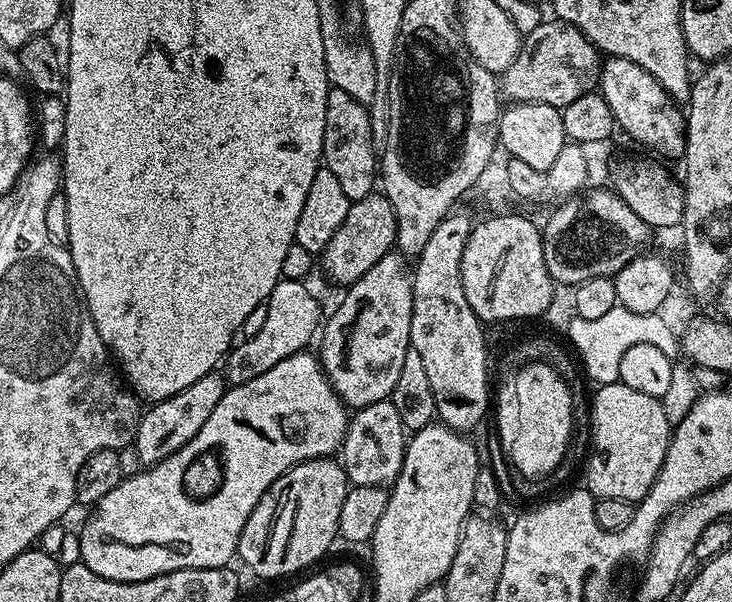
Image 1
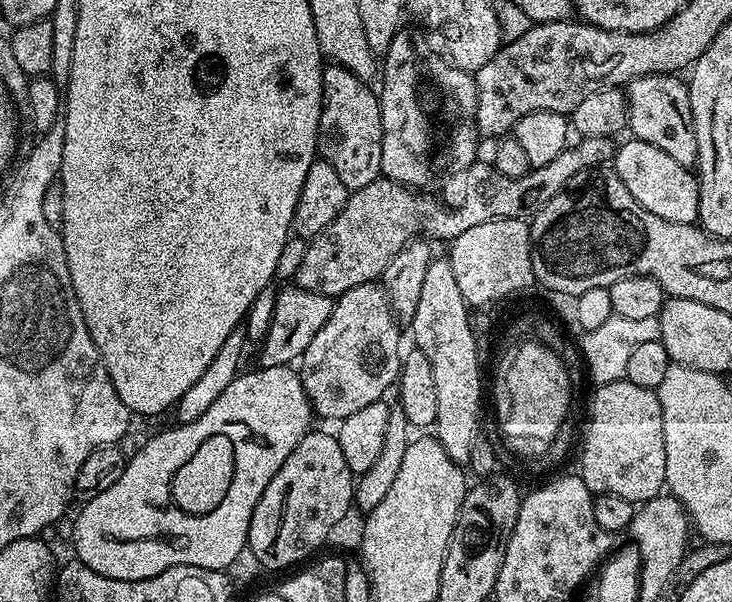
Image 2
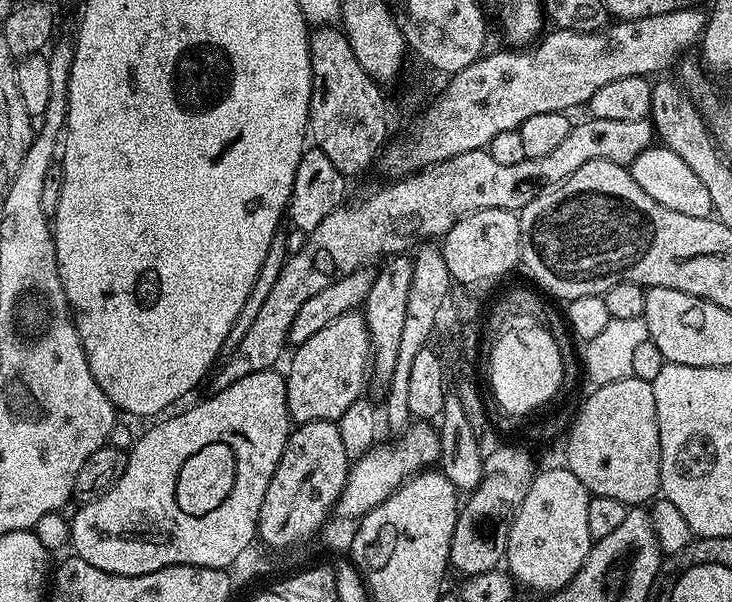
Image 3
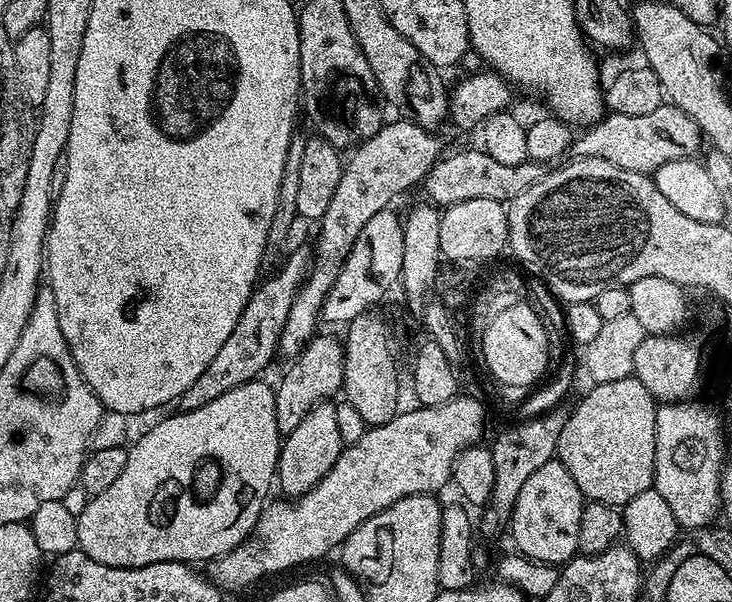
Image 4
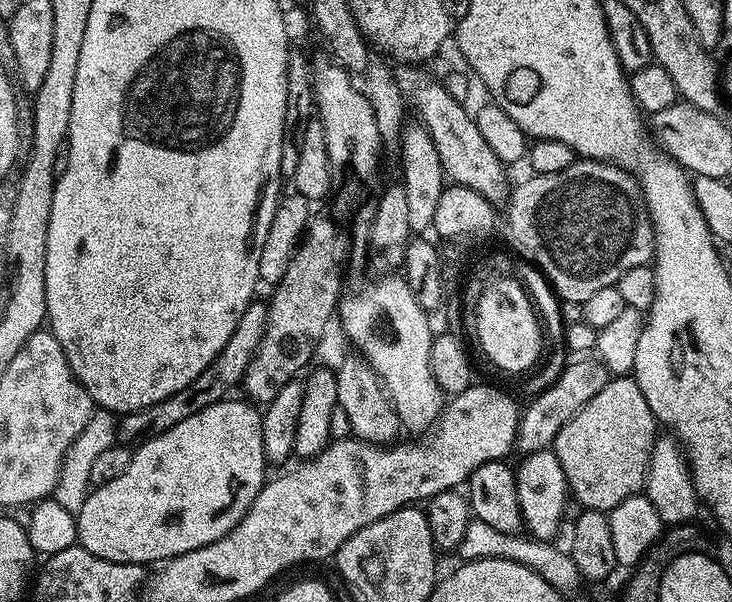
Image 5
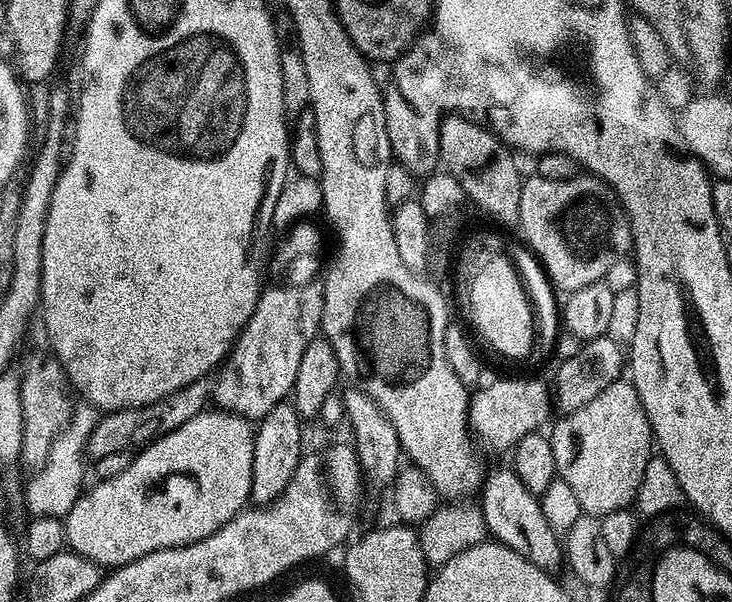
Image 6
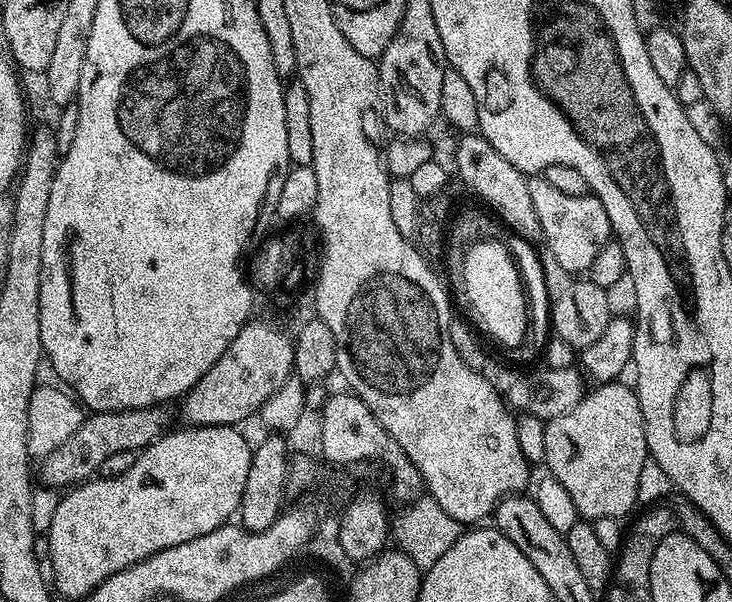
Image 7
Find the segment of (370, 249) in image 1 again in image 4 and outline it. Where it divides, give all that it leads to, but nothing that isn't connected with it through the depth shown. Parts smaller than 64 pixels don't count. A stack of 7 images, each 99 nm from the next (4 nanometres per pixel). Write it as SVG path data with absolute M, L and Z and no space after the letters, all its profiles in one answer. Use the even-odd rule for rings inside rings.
M671 102L658 106L658 110L650 114L608 112L581 132L584 133L581 136L579 133L572 142L570 152L573 157L597 156L602 162L622 166L622 170L645 174L655 174L658 166L664 166L666 162L695 157L702 145L700 127ZM483 150L476 152L452 152L437 160L422 181L422 189L429 201L436 206L447 206L466 202L470 198L494 198L501 202L510 202L522 190L530 190L534 182L538 182L546 174L543 164L534 164L531 160L523 160L518 166L505 166L490 158ZM302 247L287 253L288 261L269 280L261 279L253 287L252 297L242 310L242 318L238 318L238 326L234 326L230 338L226 338L226 346L218 350L217 356L212 359L210 366L206 366L206 370L202 370L194 386L180 395L178 404L183 411L198 410L198 406L206 406L206 402L222 398L226 390L234 390L234 386L242 386L265 375L263 372L267 370L268 363L278 356L280 335L290 315L290 306L294 306L296 293L304 287L313 267L314 260L310 252L308 257L308 252L307 247Z

